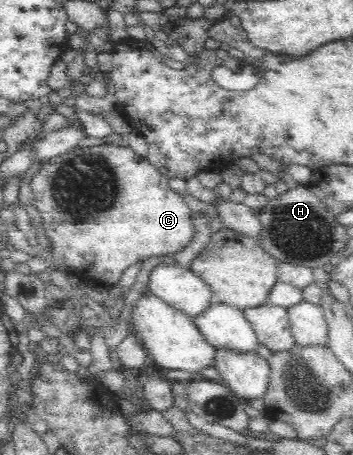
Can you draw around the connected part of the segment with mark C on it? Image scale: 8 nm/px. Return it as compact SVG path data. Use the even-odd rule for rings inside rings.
M119 143L101 146L90 146L90 148L70 148L69 151L63 152L61 155L54 156L48 163L42 165L32 182L30 182L32 188L32 196L34 196L33 203L41 216L41 223L44 229L44 236L48 238L50 242L50 248L46 249L46 254L50 256L50 264L48 268L52 271L58 271L60 273L65 272L70 276L76 276L82 281L83 287L93 285L96 287L100 284L107 284L109 288L118 285L122 274L134 266L134 264L140 264L144 260L150 260L150 258L156 258L156 256L171 256L176 252L180 252L182 248L189 246L194 238L194 225L192 223L192 211L186 201L184 200L183 193L176 193L172 190L168 184L168 180L163 178L154 166L152 166L148 159L137 155L128 146L122 146Z

